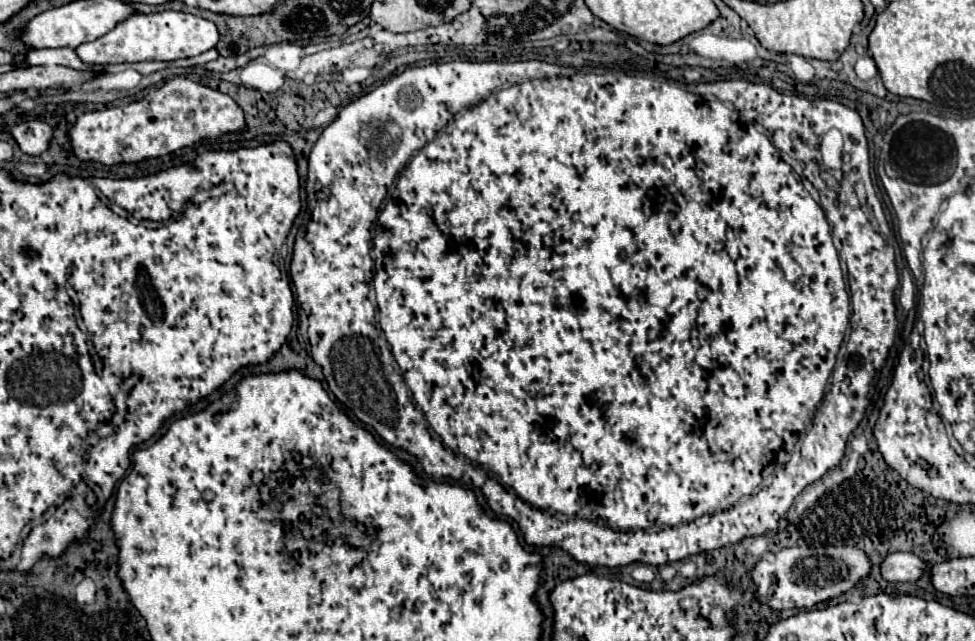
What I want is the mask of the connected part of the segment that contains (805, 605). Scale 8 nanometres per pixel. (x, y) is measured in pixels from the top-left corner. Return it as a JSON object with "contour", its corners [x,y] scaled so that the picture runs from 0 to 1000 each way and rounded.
{"contour":[[[806,853],[794,863],[794,875],[779,872],[771,888],[775,934],[790,950],[831,950],[841,938],[853,934],[886,903],[892,894],[892,875],[876,853]]]}

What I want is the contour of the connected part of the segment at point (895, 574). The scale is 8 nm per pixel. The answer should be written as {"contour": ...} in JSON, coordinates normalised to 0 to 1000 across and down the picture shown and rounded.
{"contour":[[[913,863],[903,881],[905,900],[913,910],[939,906],[946,897],[946,891],[948,891],[946,872],[933,863]]]}

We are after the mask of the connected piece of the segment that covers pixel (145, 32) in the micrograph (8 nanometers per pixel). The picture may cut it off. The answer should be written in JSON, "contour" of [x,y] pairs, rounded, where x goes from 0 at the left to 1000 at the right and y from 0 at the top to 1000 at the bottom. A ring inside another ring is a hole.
{"contour":[[[164,17],[164,20],[137,20],[123,33],[107,58],[78,73],[78,86],[90,101],[111,98],[137,98],[137,95],[178,95],[205,86],[224,67],[224,45],[217,33],[187,20],[187,17]]]}

